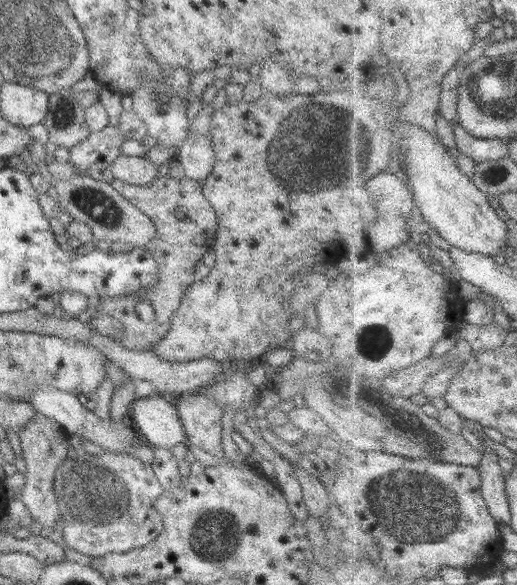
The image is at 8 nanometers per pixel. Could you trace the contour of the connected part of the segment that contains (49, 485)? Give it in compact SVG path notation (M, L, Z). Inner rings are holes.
M35 413L31 419L27 420L27 423L19 425L17 434L21 442L20 447L26 466L25 483L18 499L24 503L30 516L38 521L42 528L53 527L61 514L54 494L53 474L55 474L57 466L67 457L69 435L57 423L39 413Z

